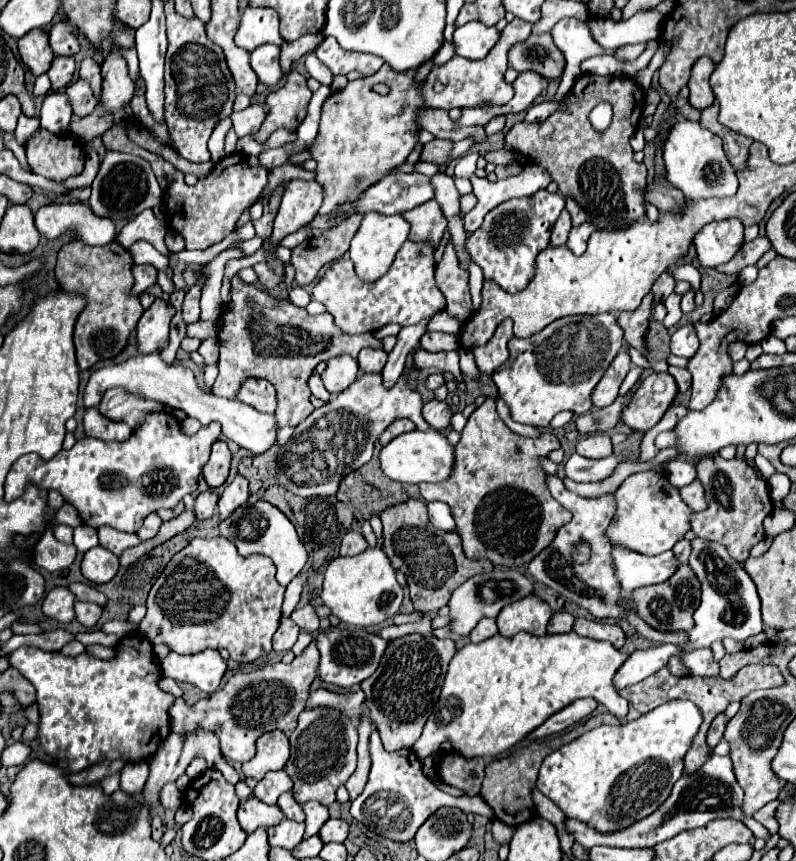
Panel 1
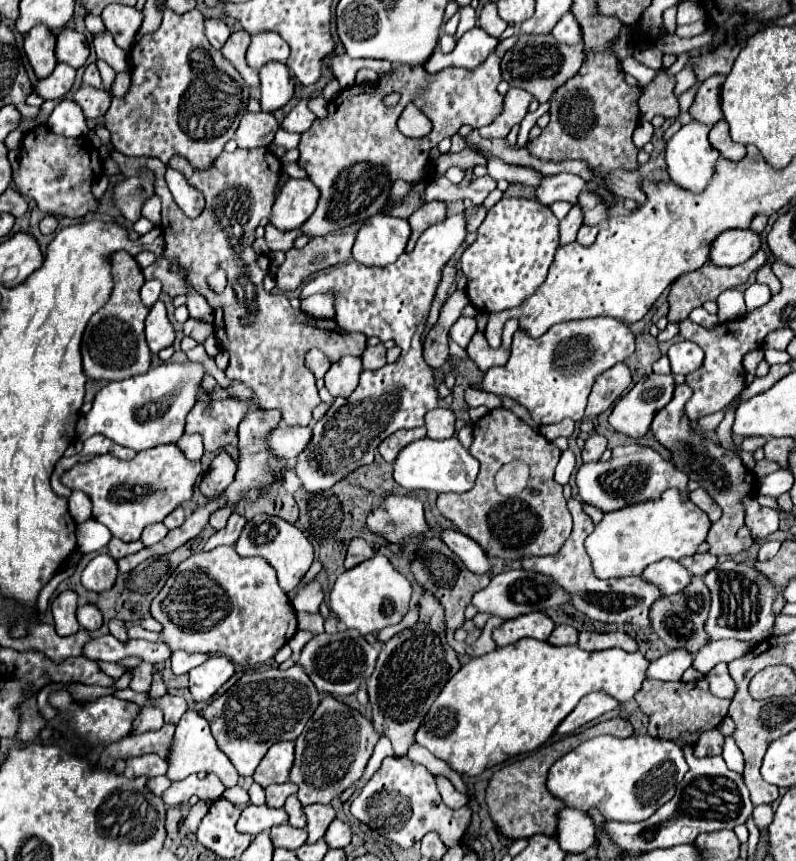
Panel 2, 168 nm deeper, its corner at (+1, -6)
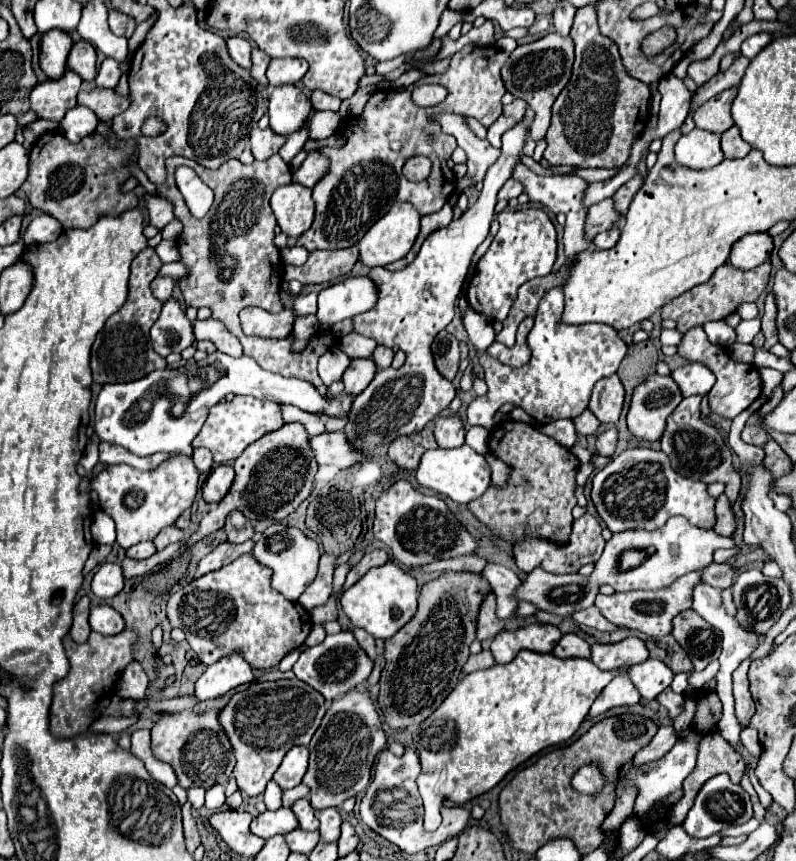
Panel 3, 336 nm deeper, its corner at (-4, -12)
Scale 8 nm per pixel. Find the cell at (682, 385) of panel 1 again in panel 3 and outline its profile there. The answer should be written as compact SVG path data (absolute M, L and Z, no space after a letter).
M688 396L678 404L678 408L668 416L668 424L660 442L662 452L670 458L672 468L678 474L690 480L722 482L726 486L724 494L728 496L730 504L736 502L740 492L740 476L732 464L732 452L726 446L724 438L718 434L718 430L700 418L700 396Z

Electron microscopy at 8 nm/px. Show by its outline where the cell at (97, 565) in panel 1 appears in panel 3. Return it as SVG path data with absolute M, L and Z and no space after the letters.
M102 564L92 578L92 592L98 598L112 598L124 588L122 568L118 564Z

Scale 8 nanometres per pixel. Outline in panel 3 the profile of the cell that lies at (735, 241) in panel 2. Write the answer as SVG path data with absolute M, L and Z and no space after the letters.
M752 232L742 236L730 252L728 262L740 270L750 270L760 266L762 262L768 260L770 250L774 248L770 234L766 232Z

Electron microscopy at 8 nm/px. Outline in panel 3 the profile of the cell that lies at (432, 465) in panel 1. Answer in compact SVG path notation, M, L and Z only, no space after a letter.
M460 446L456 450L428 450L422 454L420 464L416 468L416 484L422 488L432 488L434 492L452 498L454 502L460 504L468 504L476 498L480 498L480 494L486 492L486 488L490 486L490 468L486 464L486 458L476 454L470 446Z

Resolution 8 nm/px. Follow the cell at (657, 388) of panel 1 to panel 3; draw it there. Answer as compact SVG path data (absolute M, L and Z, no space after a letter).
M654 374L636 386L628 410L628 430L640 440L660 440L666 418L682 402L682 392L670 376Z

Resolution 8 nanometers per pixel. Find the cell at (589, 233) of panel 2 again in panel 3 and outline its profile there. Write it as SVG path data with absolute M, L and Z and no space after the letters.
M614 226L612 230L600 232L600 234L592 240L592 246L594 246L594 248L600 248L600 250L608 250L608 248L612 248L612 246L618 242L618 236L620 236L620 228Z

